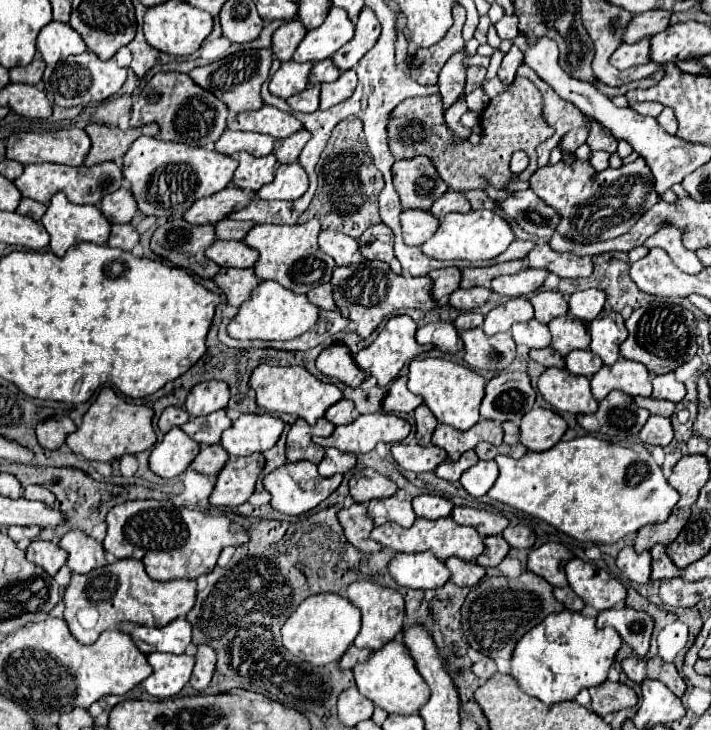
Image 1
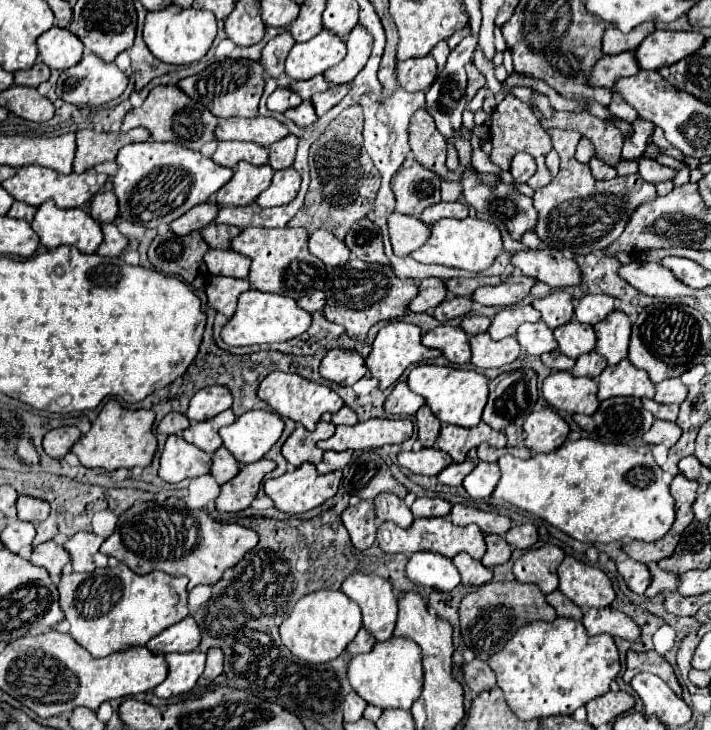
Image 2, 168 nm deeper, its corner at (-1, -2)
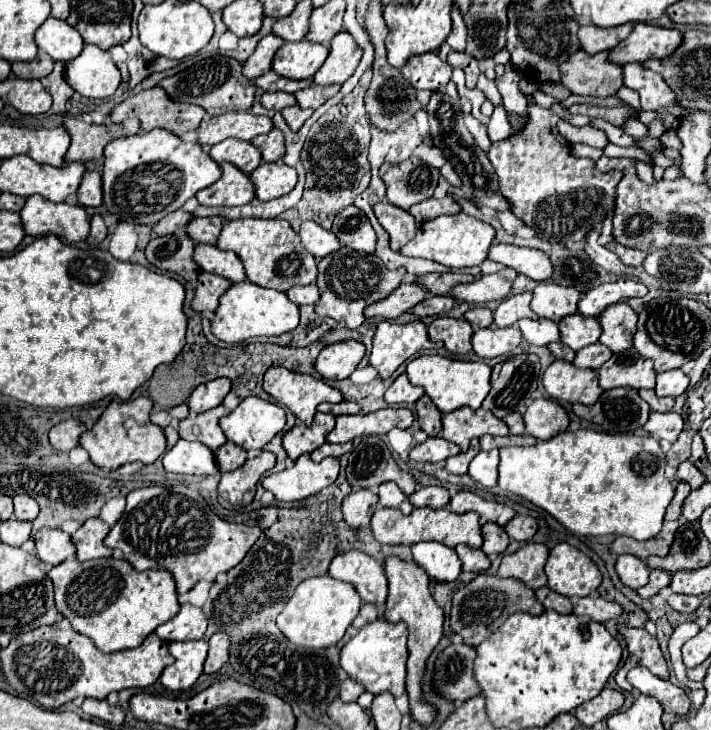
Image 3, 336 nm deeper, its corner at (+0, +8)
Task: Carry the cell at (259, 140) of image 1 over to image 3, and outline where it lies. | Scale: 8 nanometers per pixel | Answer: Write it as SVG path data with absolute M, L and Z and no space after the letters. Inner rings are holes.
M227 139L211 147L209 153L217 163L233 163L237 165L243 173L253 173L255 167L261 165L261 153L255 145L249 141L239 141L239 139Z

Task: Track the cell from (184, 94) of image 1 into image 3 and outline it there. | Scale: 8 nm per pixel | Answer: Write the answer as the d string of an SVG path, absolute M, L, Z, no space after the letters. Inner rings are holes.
M151 87L151 89L145 89L137 95L131 95L127 97L125 101L121 101L113 113L111 113L111 119L113 123L121 123L129 117L137 117L141 121L141 129L143 131L151 131L155 127L163 127L179 137L187 137L187 135L193 135L201 123L205 115L205 109L199 107L199 105L191 105L191 103L177 103L177 101L171 101L171 97L167 97L167 91L161 89L161 87Z

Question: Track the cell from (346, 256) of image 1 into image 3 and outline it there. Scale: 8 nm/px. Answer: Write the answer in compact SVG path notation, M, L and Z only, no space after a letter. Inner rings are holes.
M305 221L301 225L301 241L303 241L303 247L317 259L323 259L327 257L329 253L333 253L335 249L339 249L339 239L335 237L335 233L323 229L317 221Z

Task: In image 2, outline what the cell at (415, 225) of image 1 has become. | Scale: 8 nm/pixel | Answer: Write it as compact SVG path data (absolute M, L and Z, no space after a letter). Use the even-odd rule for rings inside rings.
M392 213L388 217L388 233L394 247L394 255L406 257L412 251L420 249L424 241L428 241L430 229L420 223L418 217L406 217L400 213Z

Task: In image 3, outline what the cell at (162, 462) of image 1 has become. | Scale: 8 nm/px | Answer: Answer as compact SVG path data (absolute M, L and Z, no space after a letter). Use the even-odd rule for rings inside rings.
M179 439L173 449L163 455L163 467L169 473L181 475L215 475L219 473L215 455L199 441L185 441Z

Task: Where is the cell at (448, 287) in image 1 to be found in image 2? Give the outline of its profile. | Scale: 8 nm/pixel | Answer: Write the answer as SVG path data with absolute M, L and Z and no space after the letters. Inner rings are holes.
M424 279L418 285L418 295L410 301L408 311L410 313L428 313L432 311L440 301L444 301L444 297L448 295L448 291L444 291L444 281L442 279Z

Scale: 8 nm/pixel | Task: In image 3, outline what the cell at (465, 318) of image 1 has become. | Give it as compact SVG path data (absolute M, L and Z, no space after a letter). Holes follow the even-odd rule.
M475 307L475 309L469 309L465 313L465 319L473 325L473 329L479 329L479 327L491 327L493 325L493 313L485 307Z

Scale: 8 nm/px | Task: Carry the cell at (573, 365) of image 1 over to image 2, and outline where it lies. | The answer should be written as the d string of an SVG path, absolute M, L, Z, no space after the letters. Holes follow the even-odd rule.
M592 351L592 353L586 353L586 355L576 359L572 373L576 377L592 377L594 379L606 369L606 365L608 365L608 361L602 355L598 355L596 351Z

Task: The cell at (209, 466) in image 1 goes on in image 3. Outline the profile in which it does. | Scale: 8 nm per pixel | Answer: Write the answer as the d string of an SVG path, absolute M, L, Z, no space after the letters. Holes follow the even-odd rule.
M227 441L215 451L215 457L217 457L219 471L221 473L229 473L233 469L239 469L247 461L247 451L243 447Z

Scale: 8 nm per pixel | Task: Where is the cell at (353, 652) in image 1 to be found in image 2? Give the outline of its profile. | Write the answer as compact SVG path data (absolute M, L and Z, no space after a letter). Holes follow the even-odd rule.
M362 627L362 629L358 631L358 635L352 639L352 643L348 645L348 653L350 653L350 655L366 653L366 651L370 651L370 649L374 647L374 643L376 643L376 639L372 639L372 635Z

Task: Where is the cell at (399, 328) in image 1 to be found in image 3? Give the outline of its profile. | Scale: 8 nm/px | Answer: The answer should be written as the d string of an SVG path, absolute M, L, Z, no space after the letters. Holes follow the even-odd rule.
M381 321L373 337L369 363L379 371L381 379L389 379L395 369L421 349L429 349L427 327L423 321L409 321L405 325Z

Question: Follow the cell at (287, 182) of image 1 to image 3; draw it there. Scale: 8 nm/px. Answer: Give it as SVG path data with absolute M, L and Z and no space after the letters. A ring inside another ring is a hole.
M261 163L253 173L255 197L259 201L271 201L275 197L287 195L297 183L297 171L289 165L279 163Z

